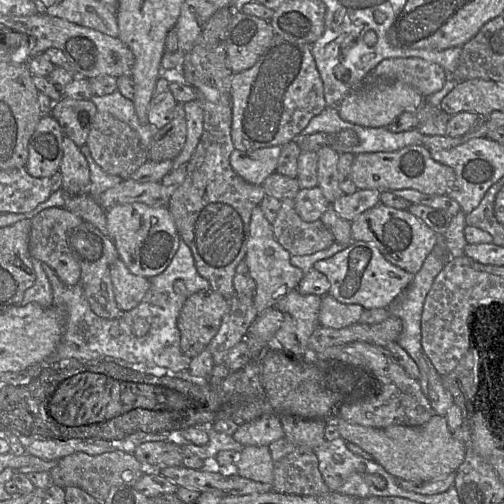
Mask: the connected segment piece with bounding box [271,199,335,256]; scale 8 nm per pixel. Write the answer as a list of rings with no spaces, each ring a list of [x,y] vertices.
[[[294,199],[280,200],[280,209],[271,224],[279,244],[291,256],[311,255],[329,248],[334,242],[330,230],[319,220],[305,222],[295,210]]]

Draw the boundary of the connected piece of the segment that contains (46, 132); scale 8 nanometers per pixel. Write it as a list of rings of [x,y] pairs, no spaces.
[[[42,116],[29,142],[27,172],[37,178],[51,178],[60,169],[64,133],[53,116]]]

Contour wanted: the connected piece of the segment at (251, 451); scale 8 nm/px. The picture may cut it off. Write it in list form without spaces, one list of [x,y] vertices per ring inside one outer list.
[[[243,446],[233,471],[241,477],[272,485],[274,467],[269,446]]]

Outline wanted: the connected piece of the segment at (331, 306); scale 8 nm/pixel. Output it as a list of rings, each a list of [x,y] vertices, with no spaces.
[[[327,293],[321,297],[318,321],[325,327],[341,329],[359,323],[364,309],[359,304],[341,303]]]

